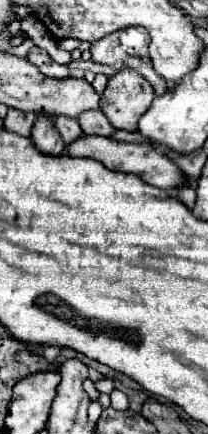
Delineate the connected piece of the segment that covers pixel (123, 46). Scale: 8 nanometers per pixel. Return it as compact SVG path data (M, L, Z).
M126 27L92 43L92 61L114 69L130 67L146 77L158 95L166 93L166 81L152 69L148 57L148 33L144 27Z

